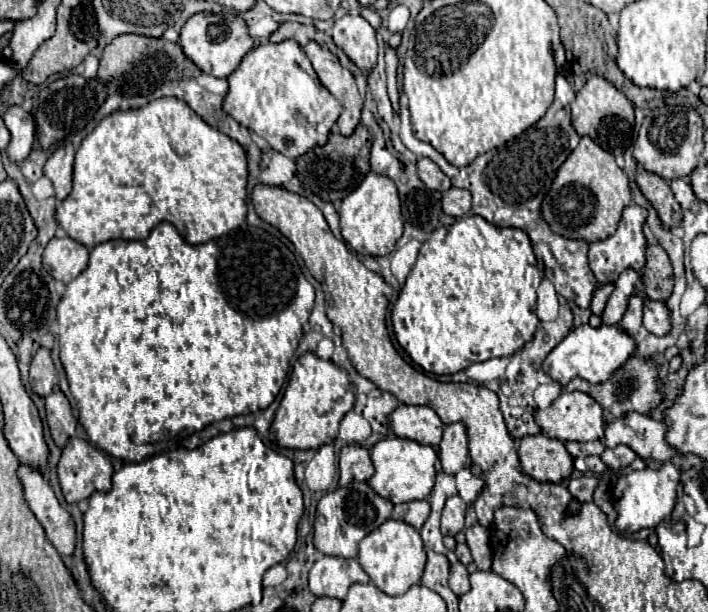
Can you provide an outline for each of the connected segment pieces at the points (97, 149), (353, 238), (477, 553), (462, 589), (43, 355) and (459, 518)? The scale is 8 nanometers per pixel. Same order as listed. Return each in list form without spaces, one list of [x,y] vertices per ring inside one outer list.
[[[159,98],[149,102],[145,108],[137,108],[137,110],[127,110],[127,112],[115,112],[107,118],[103,118],[93,132],[89,132],[83,140],[83,144],[79,146],[77,154],[75,154],[75,172],[73,172],[73,192],[67,196],[67,200],[57,204],[57,212],[55,218],[59,222],[59,226],[65,230],[67,236],[71,236],[73,240],[81,242],[87,248],[95,248],[101,242],[107,240],[143,240],[153,226],[157,226],[159,222],[171,222],[179,234],[183,236],[183,240],[187,244],[205,244],[213,238],[225,236],[227,232],[235,230],[241,222],[245,222],[247,216],[247,154],[245,148],[239,146],[235,140],[227,138],[225,134],[221,134],[217,128],[211,128],[201,116],[197,116],[187,102],[179,100],[179,98]]]
[[[369,172],[361,182],[361,186],[341,200],[339,216],[341,216],[341,236],[355,254],[373,256],[373,258],[387,256],[403,234],[401,202],[395,182],[375,172]]]
[[[475,524],[469,530],[465,530],[467,546],[471,548],[473,562],[479,570],[491,570],[491,546],[489,546],[489,530]]]
[[[461,562],[451,564],[449,586],[451,586],[451,590],[453,590],[457,596],[463,596],[465,592],[469,592],[469,572],[467,572],[467,568],[465,568]]]
[[[39,348],[35,352],[29,376],[31,376],[31,388],[33,388],[33,392],[43,396],[43,398],[49,396],[53,386],[59,382],[57,372],[55,372],[55,364],[53,364],[47,348]]]
[[[453,496],[447,500],[445,508],[443,508],[443,518],[441,518],[441,532],[447,536],[455,536],[457,532],[463,530],[463,524],[465,524],[465,510],[467,510],[467,504],[459,498],[459,496]]]

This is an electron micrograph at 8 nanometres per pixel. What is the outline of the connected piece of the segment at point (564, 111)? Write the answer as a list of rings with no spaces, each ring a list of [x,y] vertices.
[[[557,76],[555,86],[555,102],[547,110],[547,114],[533,124],[529,130],[525,130],[521,136],[509,140],[507,144],[489,150],[481,156],[477,156],[469,166],[455,168],[445,160],[441,152],[437,152],[431,144],[421,142],[415,138],[409,122],[409,108],[407,108],[407,96],[401,94],[399,98],[399,118],[401,118],[401,140],[403,144],[417,156],[427,156],[439,168],[451,178],[451,184],[457,188],[465,188],[473,194],[473,214],[483,216],[487,222],[495,226],[513,226],[521,228],[529,234],[535,256],[541,264],[543,260],[543,274],[547,280],[553,282],[557,294],[567,298],[569,302],[575,302],[579,308],[589,308],[593,290],[599,286],[595,280],[589,264],[587,264],[587,244],[583,240],[569,240],[553,234],[547,226],[547,222],[539,214],[539,206],[543,200],[543,192],[549,190],[557,168],[567,160],[571,150],[579,144],[579,134],[571,126],[571,108],[569,102],[573,100],[573,90],[565,76]]]

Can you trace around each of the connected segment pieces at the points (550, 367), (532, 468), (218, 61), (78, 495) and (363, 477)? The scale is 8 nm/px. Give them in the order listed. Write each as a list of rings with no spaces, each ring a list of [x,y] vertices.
[[[583,324],[579,328],[573,328],[545,358],[543,362],[543,372],[547,372],[555,382],[561,386],[567,386],[573,378],[583,378],[591,384],[605,382],[619,366],[627,362],[629,356],[635,352],[635,342],[629,334],[625,334],[617,326],[599,326],[591,328],[589,324]]]
[[[543,434],[521,438],[521,444],[519,444],[519,462],[521,462],[523,472],[527,476],[535,478],[537,482],[555,482],[557,484],[557,482],[563,482],[573,472],[573,458],[567,452],[565,444],[561,440],[553,440],[553,438],[547,438]]]
[[[201,12],[191,16],[181,30],[179,44],[183,48],[183,54],[201,72],[217,76],[217,78],[227,78],[241,64],[243,56],[253,48],[253,40],[247,32],[247,24],[233,12],[225,12],[225,14]]]
[[[73,436],[67,442],[67,446],[63,448],[61,460],[57,464],[57,474],[59,474],[59,482],[61,482],[61,490],[63,490],[65,500],[69,504],[77,504],[77,502],[89,498],[95,490],[97,492],[109,492],[111,490],[113,464],[101,450],[91,446],[87,440],[81,440],[79,436]]]
[[[359,444],[343,446],[339,454],[339,486],[349,484],[351,480],[367,482],[373,476],[373,462],[369,450]]]

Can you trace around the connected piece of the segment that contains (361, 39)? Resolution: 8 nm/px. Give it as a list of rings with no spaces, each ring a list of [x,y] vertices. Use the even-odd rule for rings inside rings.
[[[343,16],[337,20],[333,40],[363,74],[369,74],[377,64],[375,28],[363,16]]]

